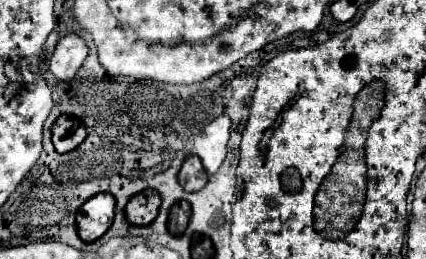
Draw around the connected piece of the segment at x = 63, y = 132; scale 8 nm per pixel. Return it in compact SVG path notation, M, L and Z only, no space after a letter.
M59 116L55 124L51 126L51 134L53 134L51 140L53 140L55 150L63 154L75 150L87 136L85 124L73 116Z

